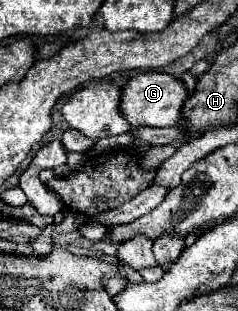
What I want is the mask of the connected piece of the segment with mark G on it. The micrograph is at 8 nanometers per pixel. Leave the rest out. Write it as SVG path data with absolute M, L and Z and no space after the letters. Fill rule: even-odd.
M139 73L135 75L121 93L121 115L129 121L133 129L139 127L173 127L181 119L181 107L187 99L185 85L167 73Z

